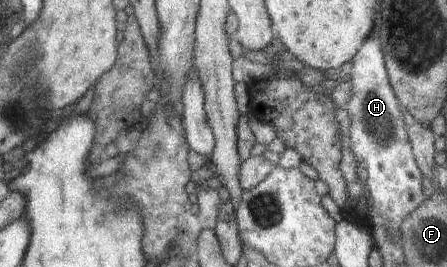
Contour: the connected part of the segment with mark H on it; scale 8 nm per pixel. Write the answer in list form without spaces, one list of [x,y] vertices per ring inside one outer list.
[[[376,35],[367,38],[351,59],[350,64],[352,69],[350,70],[349,81],[352,83],[352,95],[350,95],[345,108],[348,111],[348,117],[350,117],[350,127],[346,131],[347,136],[350,137],[349,148],[352,151],[360,179],[362,179],[374,206],[384,219],[382,224],[377,225],[376,247],[386,239],[396,244],[396,241],[400,239],[398,229],[400,229],[403,219],[410,215],[424,200],[421,184],[422,174],[414,157],[406,126],[402,121],[402,113],[398,109],[400,103],[394,94],[394,90],[392,90],[385,57],[382,55],[380,41]]]

